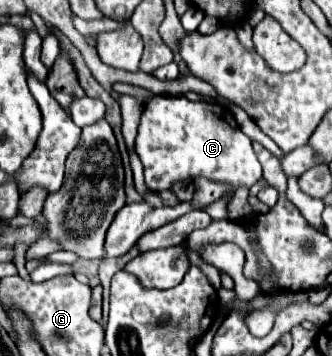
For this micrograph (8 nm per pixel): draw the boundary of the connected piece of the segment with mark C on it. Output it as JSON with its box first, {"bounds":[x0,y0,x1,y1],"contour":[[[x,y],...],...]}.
{"bounds":[136,95,262,220],"contour":[[[184,95],[154,96],[144,104],[136,152],[144,164],[150,190],[170,190],[176,182],[192,182],[198,176],[226,184],[228,192],[204,208],[214,220],[226,218],[226,204],[240,186],[250,188],[262,178],[252,140],[238,128],[232,112],[216,104],[190,102]]]}

